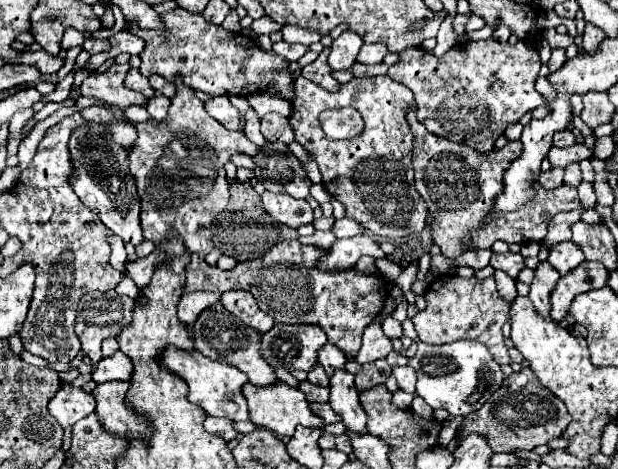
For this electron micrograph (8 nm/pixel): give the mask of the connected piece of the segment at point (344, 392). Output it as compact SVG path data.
M339 369L331 377L331 399L329 405L343 417L343 423L351 431L367 431L367 415L359 403L359 391L355 387L355 375Z

